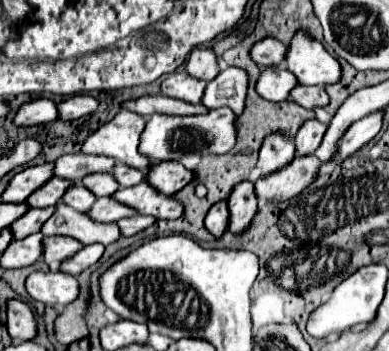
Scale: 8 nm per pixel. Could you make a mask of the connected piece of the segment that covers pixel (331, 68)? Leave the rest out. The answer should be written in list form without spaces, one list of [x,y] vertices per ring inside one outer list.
[[[307,31],[295,33],[285,63],[301,85],[333,85],[341,81],[339,61],[319,41],[311,39]]]

